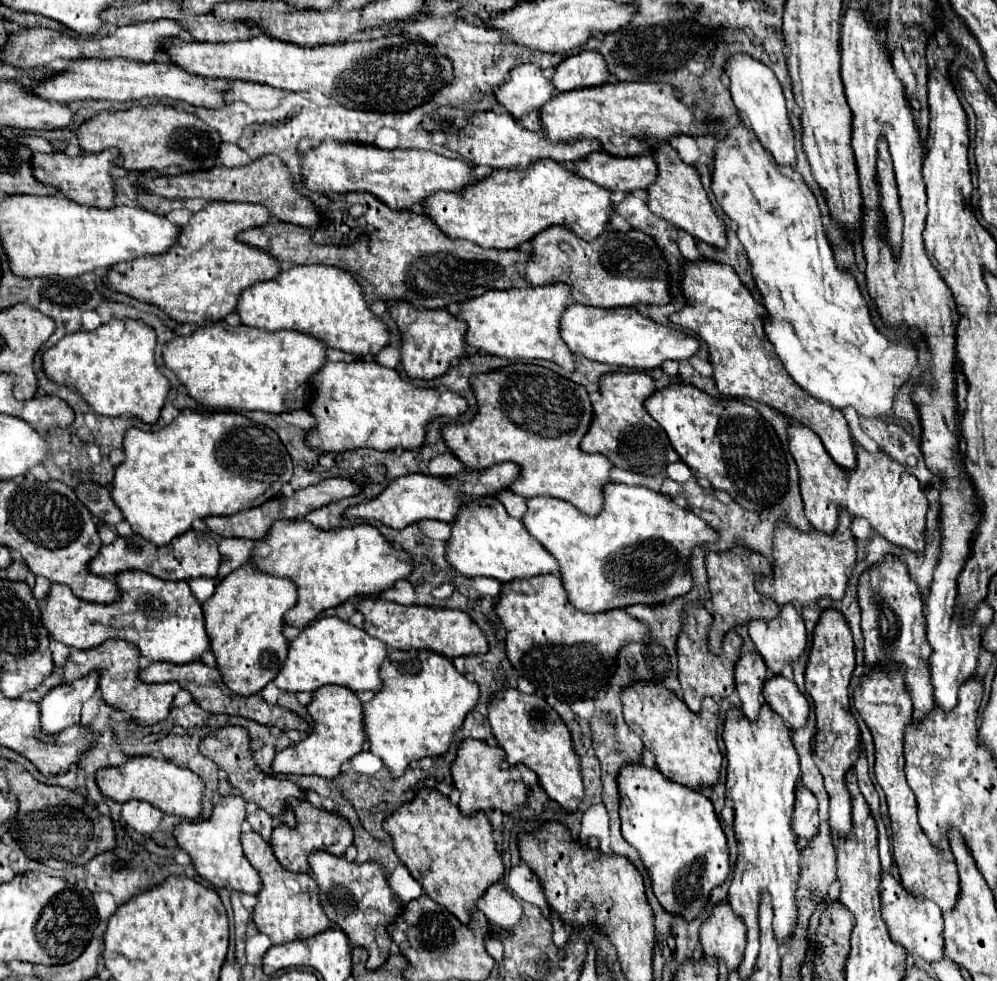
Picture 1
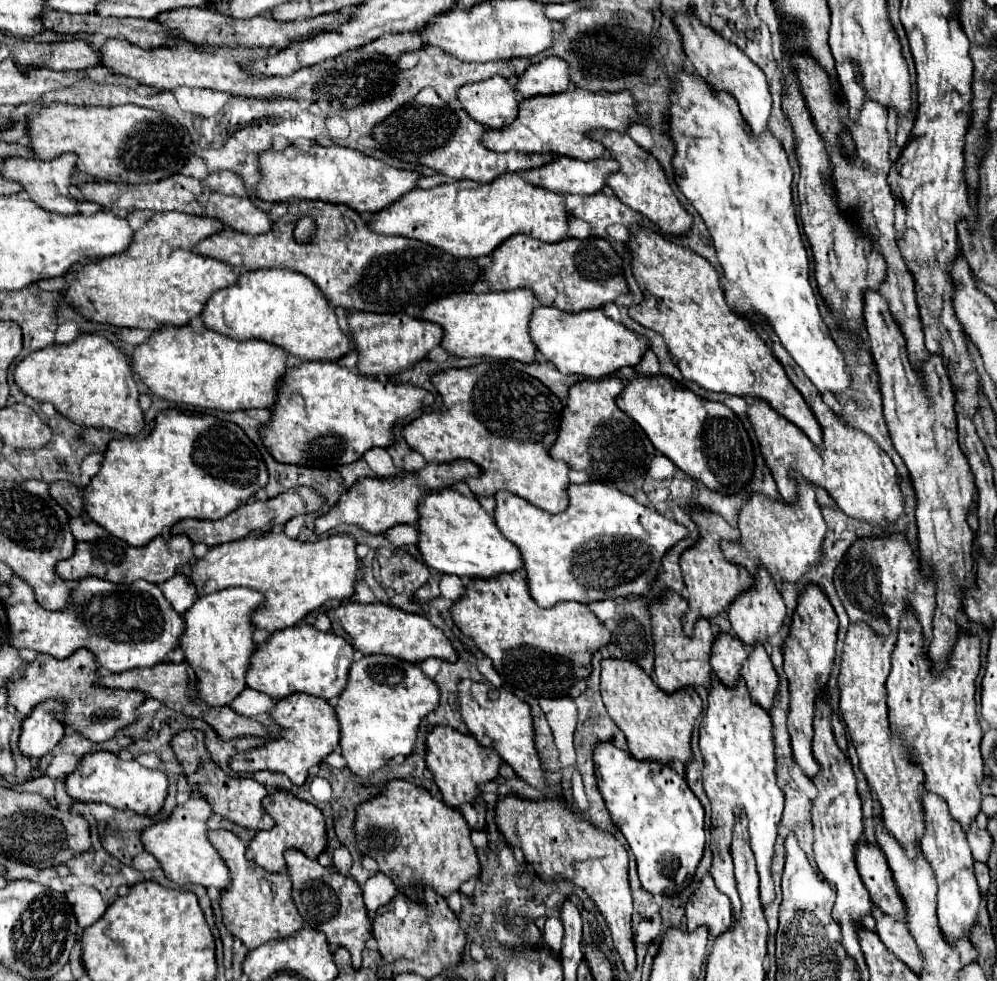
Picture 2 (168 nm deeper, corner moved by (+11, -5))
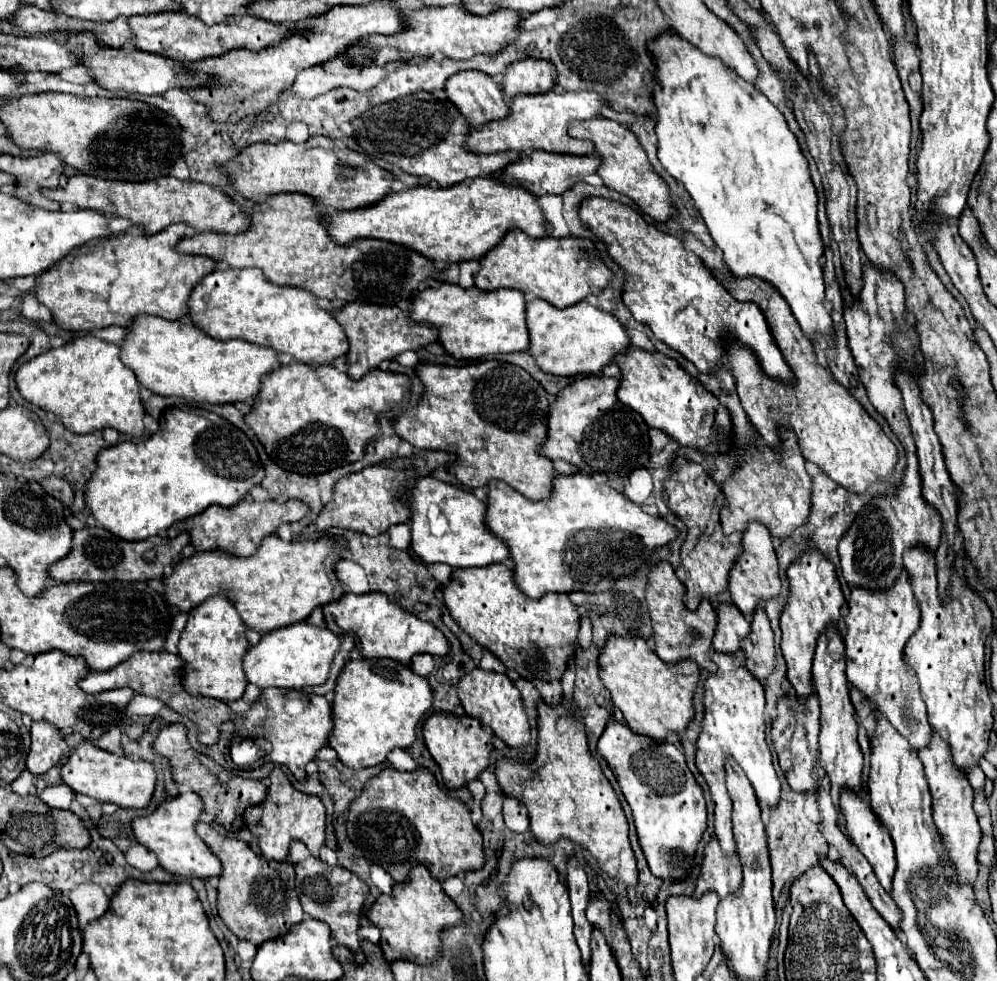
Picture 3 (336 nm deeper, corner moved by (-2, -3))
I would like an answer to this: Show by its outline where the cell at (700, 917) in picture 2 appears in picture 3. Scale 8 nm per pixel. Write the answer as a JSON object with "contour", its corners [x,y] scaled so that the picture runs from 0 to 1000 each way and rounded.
{"contour":[[[715,851],[713,857],[705,865],[705,880],[703,880],[703,890],[699,894],[699,904],[697,904],[697,914],[705,912],[707,908],[715,906],[719,912],[725,916],[737,906],[741,906],[745,892],[743,892],[743,880],[739,872],[727,872],[721,863],[719,853]]]}

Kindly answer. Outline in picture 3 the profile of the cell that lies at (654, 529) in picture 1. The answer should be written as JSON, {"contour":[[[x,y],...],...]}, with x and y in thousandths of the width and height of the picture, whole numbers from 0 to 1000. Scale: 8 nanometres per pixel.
{"contour":[[[585,482],[557,484],[553,494],[553,507],[545,511],[533,511],[501,490],[492,490],[488,494],[488,501],[488,539],[492,539],[492,543],[509,556],[511,568],[517,574],[515,592],[519,594],[519,598],[527,607],[537,611],[553,602],[611,602],[613,594],[619,588],[631,586],[633,582],[647,578],[651,574],[651,566],[659,558],[665,558],[679,547],[679,539],[671,535],[667,529],[647,523],[641,515],[633,513],[621,501],[613,498],[611,494],[603,494]]]}

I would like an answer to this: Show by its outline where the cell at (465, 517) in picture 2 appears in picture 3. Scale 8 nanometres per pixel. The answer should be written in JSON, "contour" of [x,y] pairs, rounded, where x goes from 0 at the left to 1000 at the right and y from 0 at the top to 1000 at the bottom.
{"contour":[[[424,486],[410,501],[408,517],[412,521],[412,560],[426,574],[448,574],[458,580],[486,578],[511,570],[507,554],[486,537],[486,513],[464,496]]]}

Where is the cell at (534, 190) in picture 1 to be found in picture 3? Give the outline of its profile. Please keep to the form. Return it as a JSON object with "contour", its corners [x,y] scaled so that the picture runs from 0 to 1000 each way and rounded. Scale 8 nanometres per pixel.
{"contour":[[[492,180],[468,182],[450,191],[418,189],[404,195],[392,195],[384,205],[360,215],[332,215],[324,219],[330,242],[338,250],[350,250],[356,244],[382,244],[418,256],[434,268],[462,268],[480,264],[496,252],[509,233],[517,231],[541,244],[547,242],[547,221],[539,203],[517,189],[498,187]]]}

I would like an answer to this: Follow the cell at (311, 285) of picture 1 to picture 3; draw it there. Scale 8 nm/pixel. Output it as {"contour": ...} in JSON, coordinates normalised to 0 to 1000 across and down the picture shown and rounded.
{"contour":[[[216,268],[216,274],[210,280],[206,280],[192,297],[188,307],[188,321],[194,331],[198,331],[204,339],[208,339],[214,346],[246,346],[250,350],[270,354],[278,360],[290,360],[296,368],[306,372],[330,372],[336,364],[348,360],[350,350],[336,323],[330,317],[320,315],[316,305],[316,301],[308,301],[308,297],[300,297],[298,293],[274,291],[266,284],[266,280],[260,274],[222,274],[222,270]]]}

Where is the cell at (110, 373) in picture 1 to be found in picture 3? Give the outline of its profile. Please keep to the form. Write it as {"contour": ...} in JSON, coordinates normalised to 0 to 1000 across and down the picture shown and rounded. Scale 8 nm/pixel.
{"contour":[[[83,341],[23,370],[15,380],[15,388],[23,407],[43,419],[55,421],[71,441],[83,443],[107,435],[131,445],[143,441],[145,417],[139,407],[139,388],[121,370],[115,350],[107,350],[95,341]]]}

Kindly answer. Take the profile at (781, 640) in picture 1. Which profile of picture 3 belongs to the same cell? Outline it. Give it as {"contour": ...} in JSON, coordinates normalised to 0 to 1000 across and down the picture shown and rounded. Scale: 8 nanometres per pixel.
{"contour":[[[753,531],[749,535],[749,539],[745,541],[743,558],[745,558],[745,566],[739,568],[739,572],[735,574],[735,578],[731,582],[731,598],[729,600],[733,604],[735,615],[745,623],[745,627],[755,627],[759,617],[781,607],[781,602],[783,602],[783,592],[779,588],[779,568],[777,568],[771,539],[759,531]]]}

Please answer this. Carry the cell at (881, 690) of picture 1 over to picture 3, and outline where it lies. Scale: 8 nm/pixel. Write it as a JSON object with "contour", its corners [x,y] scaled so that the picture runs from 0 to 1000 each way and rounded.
{"contour":[[[910,580],[904,582],[902,590],[890,600],[866,600],[856,598],[852,609],[852,627],[848,629],[848,660],[850,660],[850,692],[856,700],[864,702],[868,710],[872,710],[876,717],[880,717],[880,725],[890,731],[890,735],[906,749],[912,751],[912,757],[922,764],[928,761],[928,757],[934,755],[934,739],[930,737],[930,725],[926,721],[926,713],[922,708],[922,696],[918,692],[918,684],[906,674],[906,662],[912,649],[922,641],[924,635],[924,621],[918,611],[914,590]]]}

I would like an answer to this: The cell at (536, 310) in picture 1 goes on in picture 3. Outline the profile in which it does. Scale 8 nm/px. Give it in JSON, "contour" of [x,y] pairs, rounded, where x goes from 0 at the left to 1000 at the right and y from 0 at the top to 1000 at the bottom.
{"contour":[[[454,288],[428,293],[412,305],[410,323],[418,329],[430,329],[440,337],[440,350],[456,366],[480,366],[484,362],[519,360],[531,354],[527,331],[527,305],[517,295],[482,297],[478,293],[462,295]]]}

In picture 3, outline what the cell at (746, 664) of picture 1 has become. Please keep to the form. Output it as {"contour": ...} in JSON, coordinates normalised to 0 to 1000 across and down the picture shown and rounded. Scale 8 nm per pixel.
{"contour":[[[721,615],[719,639],[715,647],[715,660],[721,666],[735,666],[741,662],[743,651],[753,643],[747,627],[735,619],[735,615]]]}

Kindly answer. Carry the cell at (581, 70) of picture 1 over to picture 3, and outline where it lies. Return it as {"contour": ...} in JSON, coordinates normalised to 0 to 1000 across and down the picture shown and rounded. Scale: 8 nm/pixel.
{"contour":[[[523,60],[509,68],[503,89],[509,99],[527,95],[549,95],[557,87],[557,70],[543,60]]]}

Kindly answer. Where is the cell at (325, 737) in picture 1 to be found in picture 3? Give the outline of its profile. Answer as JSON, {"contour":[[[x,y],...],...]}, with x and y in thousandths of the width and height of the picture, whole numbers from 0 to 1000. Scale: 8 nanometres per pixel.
{"contour":[[[264,702],[260,713],[252,719],[252,725],[238,737],[240,749],[262,749],[274,764],[268,770],[270,776],[286,780],[298,796],[306,794],[306,780],[316,774],[316,768],[328,759],[328,751],[334,743],[332,719],[322,708],[308,708],[300,704]]]}

